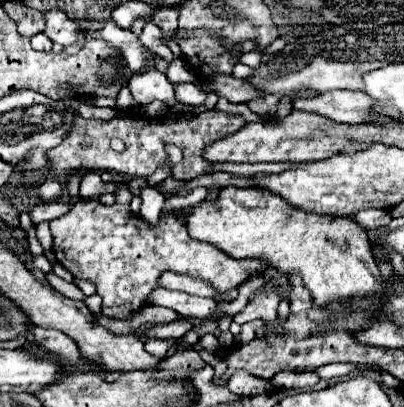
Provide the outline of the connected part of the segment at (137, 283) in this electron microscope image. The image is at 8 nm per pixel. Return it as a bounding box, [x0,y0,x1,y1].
[49,187,267,317]

